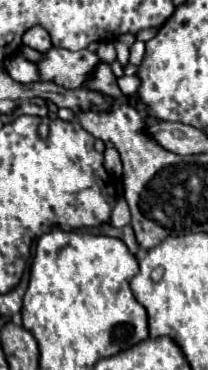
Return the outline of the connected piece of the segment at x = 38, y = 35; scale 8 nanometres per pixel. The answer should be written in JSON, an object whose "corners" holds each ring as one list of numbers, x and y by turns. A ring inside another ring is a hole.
{"corners":[[32,27,30,31,26,31,22,41,24,41,24,45,28,45,28,47,40,51,40,53,46,53,52,47,48,31,44,31,42,27]]}

